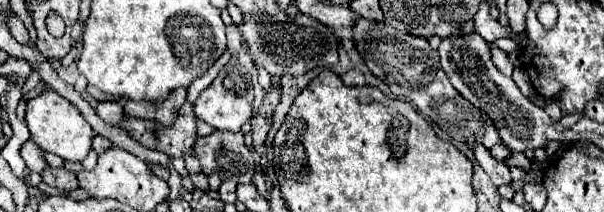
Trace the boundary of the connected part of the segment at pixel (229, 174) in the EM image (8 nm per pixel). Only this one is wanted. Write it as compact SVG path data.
M214 130L210 136L196 140L194 156L200 160L200 166L202 166L204 174L218 174L222 180L230 178L230 180L234 180L238 184L252 182L254 158L252 158L250 150L244 144L244 134L242 132L220 132L220 130Z

